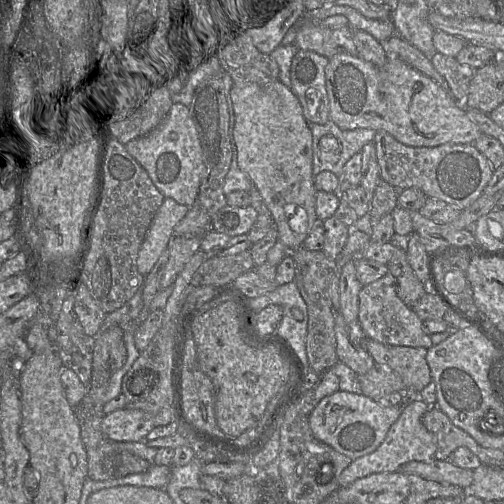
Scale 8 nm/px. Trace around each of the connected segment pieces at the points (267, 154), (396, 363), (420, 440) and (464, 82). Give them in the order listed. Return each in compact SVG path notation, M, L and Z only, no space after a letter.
M279 80L267 84L251 83L247 84L246 86L234 85L230 94L235 114L234 139L237 146L238 166L241 171L250 178L253 185L261 194L275 222L278 231L278 241L281 242L289 252L294 251L302 246L304 240L307 238L312 229L317 224L321 223L316 215L315 210L317 190L314 184L314 176L312 175L312 133L308 127L308 123L303 116L302 106L291 89L285 86Z
M367 339L366 351L376 364L386 366L397 373L406 390L421 392L432 382L431 371L426 361L426 348L389 346Z
M417 399L409 404L397 421L390 427L380 446L372 453L355 459L344 469L339 477L339 487L345 487L354 481L378 473L394 473L408 462L428 462L435 459L437 438L422 424L422 417L430 406Z
M438 52L430 60L434 68L447 81L452 97L459 103L463 103L476 69L460 64L455 57Z

